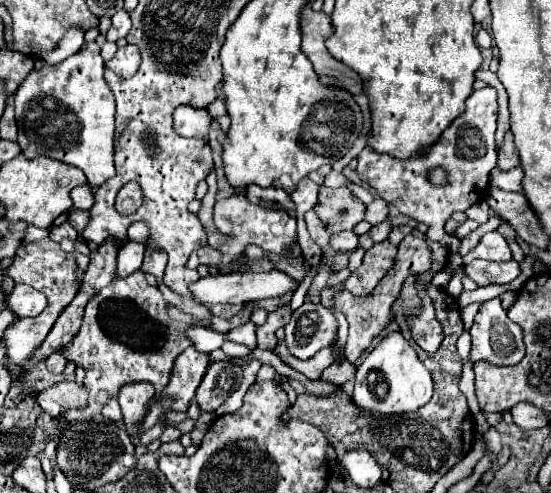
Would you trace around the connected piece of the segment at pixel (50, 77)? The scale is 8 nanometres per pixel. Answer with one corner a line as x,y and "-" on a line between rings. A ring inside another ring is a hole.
90,43
90,45
82,45
78,53
74,53
72,57
68,57
66,61
58,63
58,65
46,65
38,71
32,71
28,79
24,79
18,87
18,93
16,93
16,121
18,121
18,143
22,147
22,153
26,157
38,157
38,155
46,155
46,157
52,157
56,161
62,161
62,163
68,163
68,165
74,165
74,167
80,167
88,179
88,187
90,189
96,189
100,185
104,185
110,177
116,175
116,169
114,169
114,115
116,115
116,103
114,103
114,97
112,97
112,91
108,89
106,81
104,81
104,61
100,57
100,49
96,43

